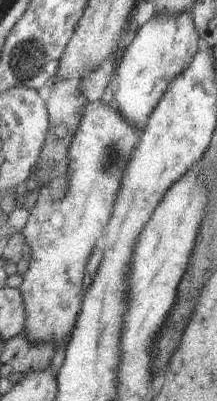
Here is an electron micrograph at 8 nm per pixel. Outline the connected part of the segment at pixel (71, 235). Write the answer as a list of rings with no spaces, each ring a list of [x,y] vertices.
[[[108,98],[106,101],[89,102],[84,107],[84,121],[80,123],[68,149],[68,189],[63,199],[53,199],[49,186],[44,185],[39,190],[36,202],[29,206],[30,217],[23,229],[22,238],[30,246],[32,253],[28,271],[19,289],[24,297],[27,314],[25,333],[31,341],[52,341],[56,346],[69,342],[72,329],[77,325],[86,291],[86,266],[98,247],[98,239],[103,237],[104,229],[112,219],[112,211],[116,207],[116,197],[124,177],[124,167],[128,165],[128,155],[132,155],[132,149],[136,149],[136,143],[140,139],[141,133],[136,133],[132,127],[128,127],[128,123],[124,123],[120,113],[113,111],[111,102]]]

